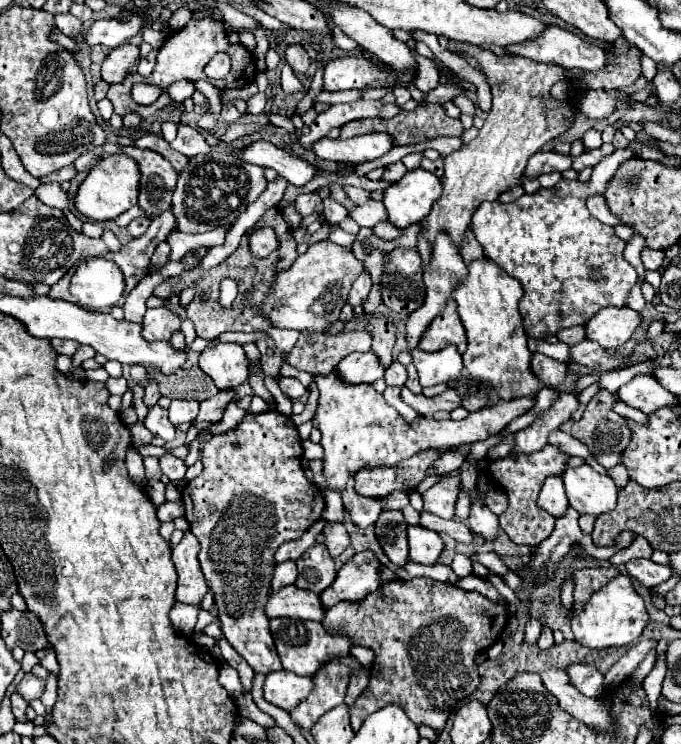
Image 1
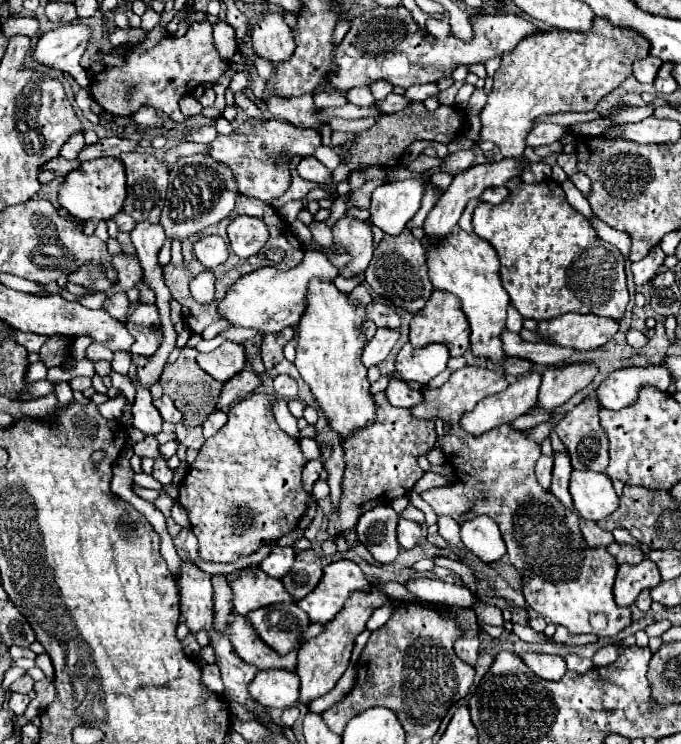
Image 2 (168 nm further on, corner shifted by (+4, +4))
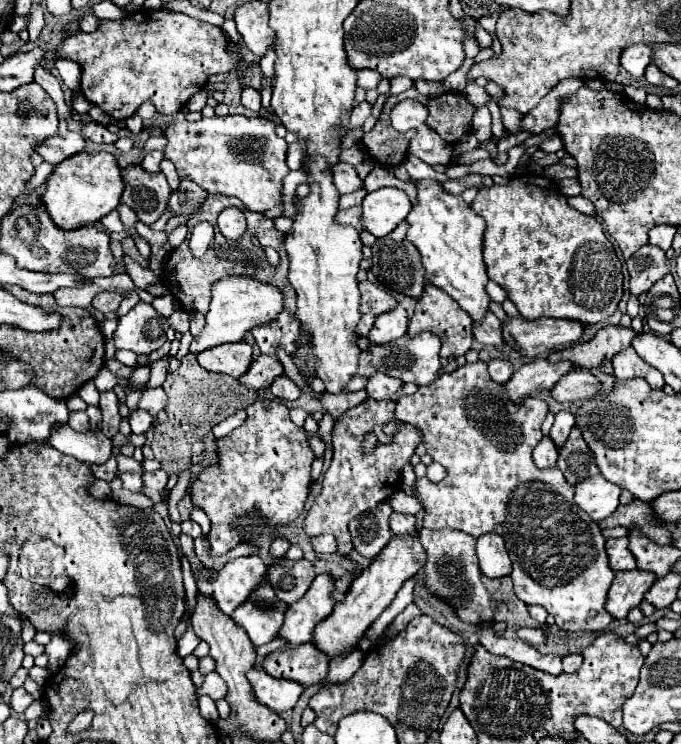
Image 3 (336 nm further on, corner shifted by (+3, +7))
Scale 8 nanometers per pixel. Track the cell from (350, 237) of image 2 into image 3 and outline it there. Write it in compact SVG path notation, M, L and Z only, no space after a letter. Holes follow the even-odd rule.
M351 206L347 210L339 210L337 212L337 222L339 224L347 224L347 226L353 226L353 228L359 228L359 218L361 218L361 206Z

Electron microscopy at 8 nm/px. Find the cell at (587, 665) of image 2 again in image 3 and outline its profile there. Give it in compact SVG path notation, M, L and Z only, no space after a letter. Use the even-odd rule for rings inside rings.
M569 654L569 656L563 658L563 672L573 674L573 672L577 672L581 668L581 664L583 664L581 654Z

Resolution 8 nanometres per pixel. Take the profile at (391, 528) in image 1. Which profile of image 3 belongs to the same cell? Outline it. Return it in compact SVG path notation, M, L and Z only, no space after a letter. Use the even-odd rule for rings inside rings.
M381 502L375 508L355 516L349 522L349 534L353 548L365 556L365 558L375 558L391 540L393 532L389 530L389 516L393 508L389 502Z

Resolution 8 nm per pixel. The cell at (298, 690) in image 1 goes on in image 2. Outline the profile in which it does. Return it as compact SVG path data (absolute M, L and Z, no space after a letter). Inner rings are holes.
M264 669L250 681L250 695L268 709L286 709L298 701L300 681L294 671Z

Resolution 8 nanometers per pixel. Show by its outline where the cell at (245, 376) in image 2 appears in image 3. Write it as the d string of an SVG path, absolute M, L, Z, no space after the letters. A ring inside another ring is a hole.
M261 354L259 358L253 360L249 370L239 378L243 386L255 388L255 390L265 390L273 384L277 376L283 374L283 364L275 356L265 356Z

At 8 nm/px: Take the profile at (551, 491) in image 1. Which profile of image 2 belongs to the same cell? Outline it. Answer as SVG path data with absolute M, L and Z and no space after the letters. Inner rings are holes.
M542 455L540 461L536 463L536 479L538 479L538 483L540 483L546 491L550 491L552 467L554 467L554 461L552 461L552 457L546 457L546 455Z

